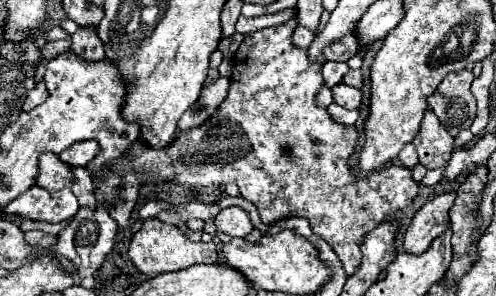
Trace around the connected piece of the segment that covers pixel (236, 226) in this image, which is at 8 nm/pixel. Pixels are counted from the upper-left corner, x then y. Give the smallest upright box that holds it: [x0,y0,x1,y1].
[215,206,253,238]

